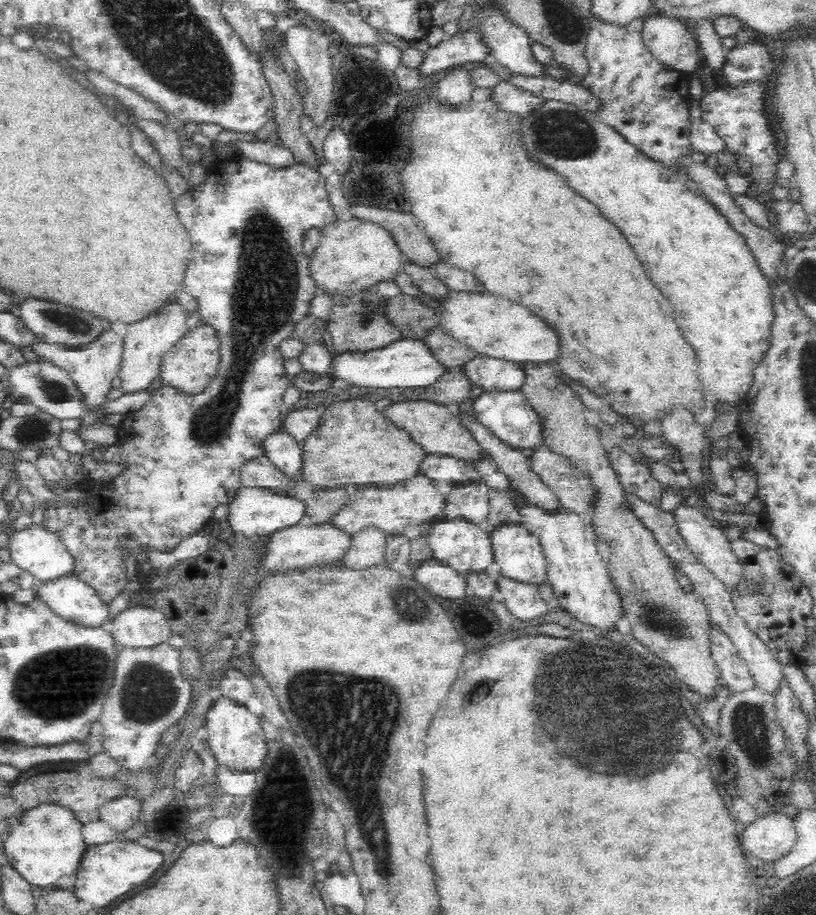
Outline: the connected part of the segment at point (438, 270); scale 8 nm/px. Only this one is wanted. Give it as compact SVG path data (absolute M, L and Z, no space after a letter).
M441 259L432 270L435 276L438 277L451 291L487 293L484 283L478 282L478 279L472 272L454 267L443 259Z

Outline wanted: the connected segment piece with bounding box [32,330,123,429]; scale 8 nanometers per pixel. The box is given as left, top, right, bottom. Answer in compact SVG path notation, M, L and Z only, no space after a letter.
M110 330L102 334L100 340L88 344L86 348L68 349L62 348L61 345L39 341L32 346L32 351L35 354L42 356L42 358L51 362L60 370L67 372L77 386L78 392L81 395L82 409L84 409L84 412L78 416L81 429L108 425L106 420L108 420L108 416L111 413L108 412L106 407L109 401L107 394L112 388L112 380L114 380L120 366L122 343L123 337L114 330Z

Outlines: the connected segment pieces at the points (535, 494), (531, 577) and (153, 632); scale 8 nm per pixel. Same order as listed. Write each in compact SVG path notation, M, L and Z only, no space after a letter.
M458 412L461 414L465 428L468 428L473 433L472 435L474 435L476 441L482 445L487 456L493 458L493 462L498 466L500 472L508 476L512 490L524 494L524 498L526 498L528 505L535 506L536 508L543 510L546 514L556 514L556 512L560 512L560 510L564 509L560 499L554 494L554 491L550 490L550 487L540 479L540 476L529 467L528 453L520 451L519 449L510 448L505 442L500 442L499 438L496 438L496 436L488 432L488 430L472 416L466 414L466 412Z
M520 522L496 526L496 530L490 536L492 549L494 549L494 562L497 564L498 572L501 575L520 584L540 586L540 584L547 582L546 557L538 536L530 532Z
M144 605L126 607L107 627L118 648L152 648L167 642L171 635L166 615Z

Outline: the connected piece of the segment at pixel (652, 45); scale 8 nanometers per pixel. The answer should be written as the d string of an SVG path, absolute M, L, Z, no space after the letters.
M646 16L641 39L650 55L667 70L692 74L701 66L695 37L680 19Z

